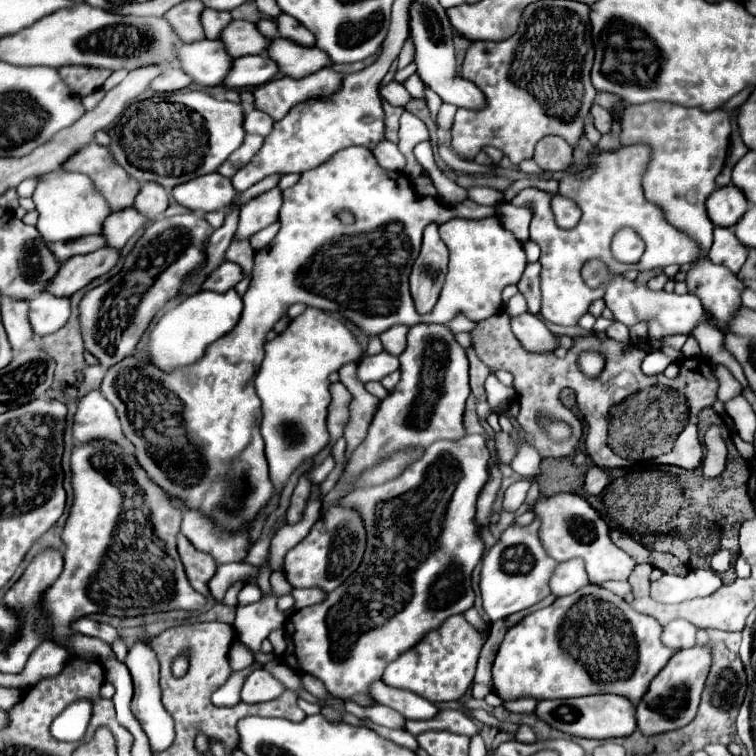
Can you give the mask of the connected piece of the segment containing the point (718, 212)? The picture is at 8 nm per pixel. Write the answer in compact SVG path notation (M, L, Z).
M719 187L707 199L707 213L719 227L733 227L743 213L747 211L747 199L743 199L743 191L739 187Z

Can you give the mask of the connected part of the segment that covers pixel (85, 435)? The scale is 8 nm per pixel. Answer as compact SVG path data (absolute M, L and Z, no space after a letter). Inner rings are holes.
M91 391L83 399L79 399L73 437L75 443L89 443L91 439L107 439L119 443L135 459L135 447L123 435L117 411L101 395L101 391Z

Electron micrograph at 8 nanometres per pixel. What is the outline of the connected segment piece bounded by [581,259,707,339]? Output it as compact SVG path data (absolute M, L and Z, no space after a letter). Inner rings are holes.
M595 259L587 261L583 265L581 275L583 275L583 281L591 289L603 287L603 291L605 291L603 301L611 309L615 321L619 321L627 327L643 321L649 327L649 337L651 339L663 339L667 335L679 335L679 333L689 335L699 321L707 321L705 309L703 309L699 297L695 297L691 293L677 295L677 293L667 293L667 291L653 291L647 285L641 285L637 281L629 281L623 275L611 275L607 271L607 265L603 261L595 261Z

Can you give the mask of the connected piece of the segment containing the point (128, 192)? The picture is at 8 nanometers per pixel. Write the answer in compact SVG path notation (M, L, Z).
M89 143L77 155L67 159L63 169L89 175L91 181L95 183L95 187L109 201L113 211L131 207L135 201L135 195L139 191L139 183L135 179L131 179L123 171L123 167L119 167L119 163L115 163L109 149L105 149L97 143Z

